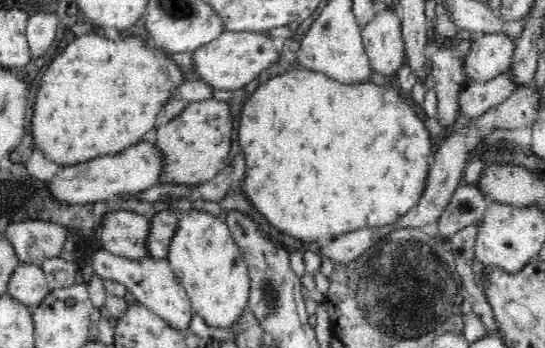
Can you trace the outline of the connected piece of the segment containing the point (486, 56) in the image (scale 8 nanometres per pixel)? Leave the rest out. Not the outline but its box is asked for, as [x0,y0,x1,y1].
[461,34,517,88]

